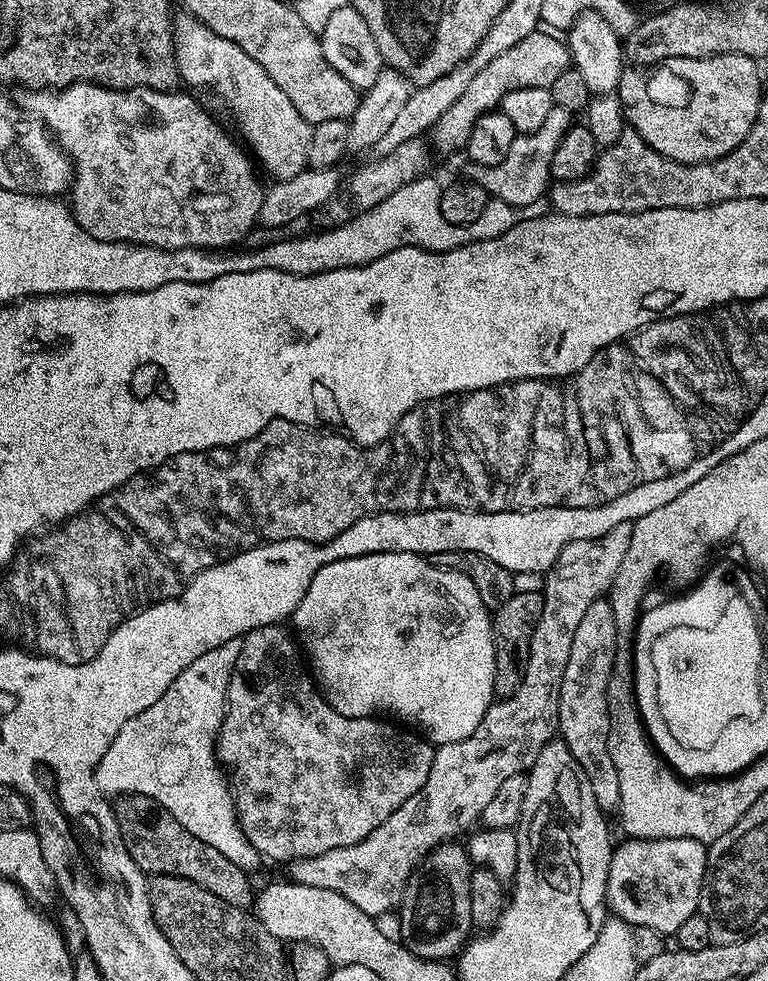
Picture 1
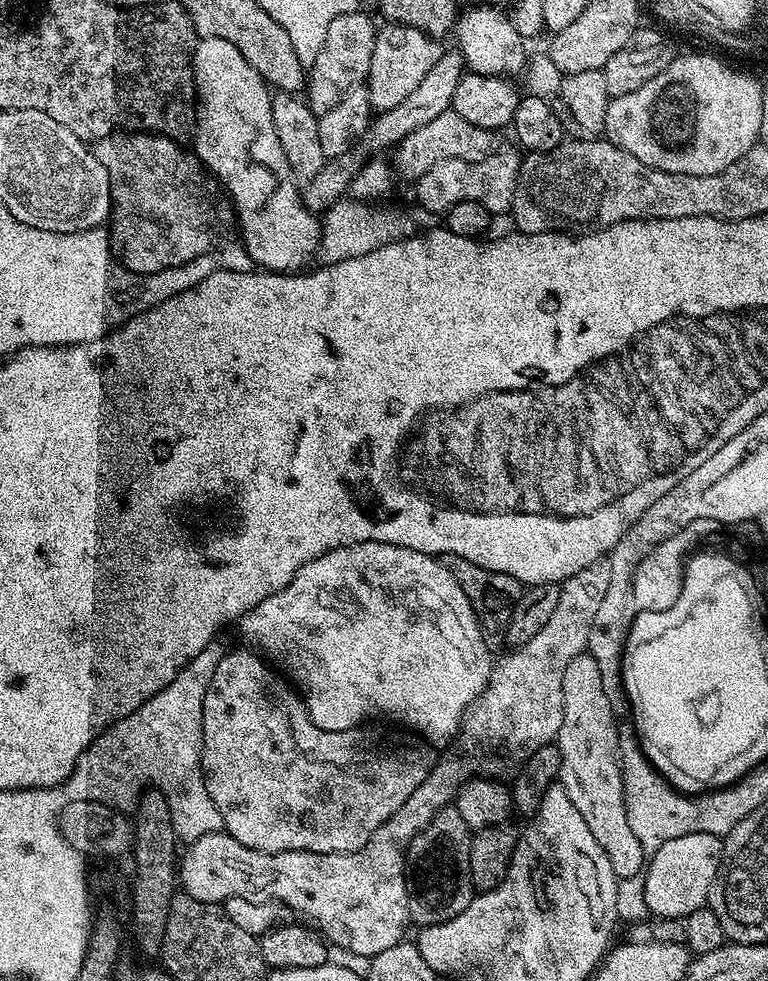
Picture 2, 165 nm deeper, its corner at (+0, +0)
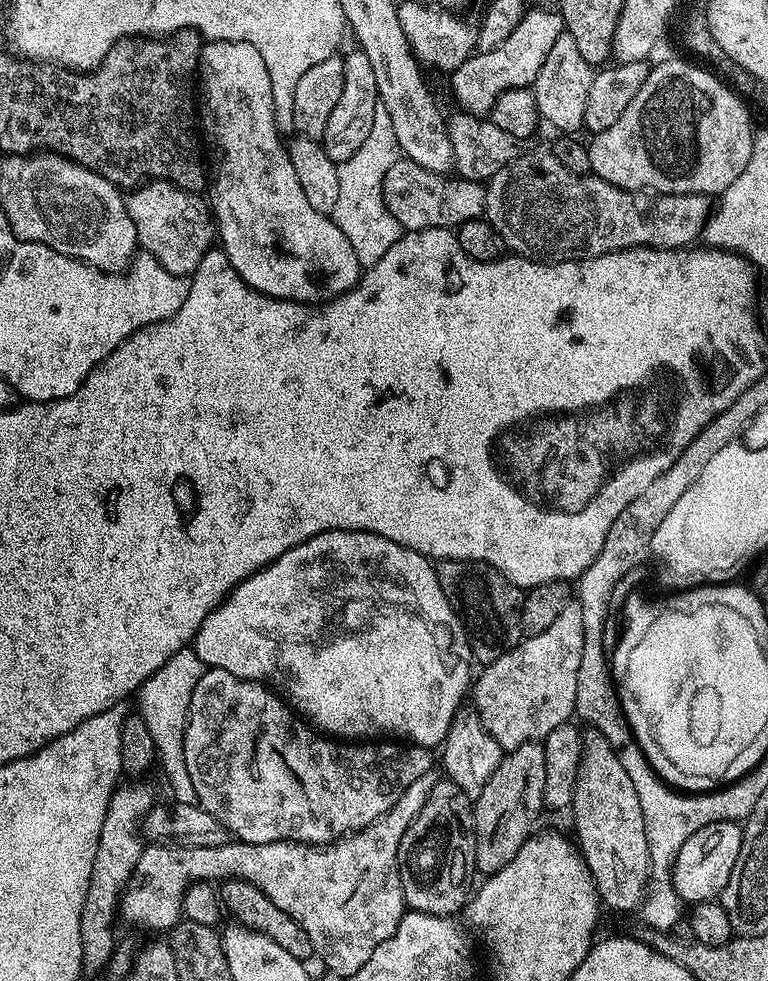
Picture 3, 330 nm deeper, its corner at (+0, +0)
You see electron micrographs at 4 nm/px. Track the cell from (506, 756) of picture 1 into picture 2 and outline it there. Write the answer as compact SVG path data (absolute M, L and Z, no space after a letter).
M601 562L586 566L586 570L578 570L578 574L574 574L570 578L566 578L560 584L560 601L558 602L558 610L554 610L554 614L550 614L550 622L546 622L546 626L542 626L542 630L538 630L538 634L534 634L534 638L530 638L530 642L513 647L509 656L499 657L498 662L493 663L492 673L488 679L488 684L484 687L484 693L476 699L476 703L468 709L466 719L460 725L460 731L456 733L455 740L451 745L445 747L439 753L434 770L430 770L430 774L426 774L426 782L422 782L422 786L418 786L418 790L414 790L414 794L410 794L410 798L406 798L406 802L402 802L400 809L395 812L382 826L378 826L378 830L374 830L374 834L370 838L370 842L366 842L366 846L362 846L357 852L347 852L346 854L322 854L320 852L259 852L250 846L242 846L242 842L238 842L233 836L221 830L211 832L202 838L191 841L188 853L183 853L182 863L178 868L178 880L183 891L189 896L193 896L198 902L214 903L223 905L229 896L234 898L246 898L247 900L270 900L277 904L284 905L285 909L301 912L305 921L311 922L318 926L325 941L329 945L337 944L340 948L345 948L348 952L353 952L356 956L365 956L371 958L382 954L382 950L390 950L390 946L401 943L405 939L404 931L410 928L408 918L408 883L404 880L404 861L408 854L408 847L412 839L423 830L426 825L434 818L434 814L438 814L441 810L449 807L456 799L456 793L460 790L460 785L469 778L500 778L503 772L515 773L521 766L527 765L529 758L538 750L542 750L542 746L553 743L555 741L558 730L562 726L562 677L566 674L566 666L570 666L570 662L574 662L576 656L585 655L588 639L596 626L596 615L599 608L602 607L602 597L606 594L606 589L610 586L610 570L607 563Z

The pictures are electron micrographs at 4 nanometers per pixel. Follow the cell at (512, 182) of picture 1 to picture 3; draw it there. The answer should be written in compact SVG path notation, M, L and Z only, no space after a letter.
M407 158L396 162L383 182L385 204L405 231L432 228L450 230L468 220L479 219L486 210L486 192L481 181L434 173Z

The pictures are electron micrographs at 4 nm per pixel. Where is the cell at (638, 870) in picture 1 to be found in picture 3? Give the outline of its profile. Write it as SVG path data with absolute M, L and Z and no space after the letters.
M735 820L710 822L710 826L702 826L698 834L690 834L686 842L682 842L682 850L678 850L676 861L672 863L672 884L678 890L680 899L692 904L701 904L704 900L714 900L720 891L730 882L730 873L734 871L734 862L738 862L738 854L742 850L743 827Z

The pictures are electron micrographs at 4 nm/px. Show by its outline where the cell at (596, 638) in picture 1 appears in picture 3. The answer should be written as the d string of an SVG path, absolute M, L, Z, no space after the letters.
M599 730L584 732L584 754L570 815L576 823L575 843L594 878L603 907L613 908L616 912L635 913L640 905L645 903L646 893L650 888L648 875L653 875L654 872L650 858L650 846L646 838L646 822L642 814L641 803L638 802L637 791L634 790L634 781L631 780L630 774L626 774L618 754L612 749L611 741Z

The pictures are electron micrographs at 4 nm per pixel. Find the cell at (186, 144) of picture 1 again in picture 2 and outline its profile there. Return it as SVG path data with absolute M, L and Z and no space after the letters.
M133 132L131 134L113 134L105 140L97 140L94 144L94 151L98 162L106 166L106 174L110 174L110 190L112 191L112 214L110 217L110 247L115 259L123 264L129 272L137 272L139 276L149 276L155 272L165 272L171 268L177 268L183 264L189 264L191 260L197 260L200 256L205 256L211 252L219 253L220 249L228 247L238 236L238 221L236 219L236 209L232 207L232 201L228 199L228 194L221 186L219 180L207 171L199 158L191 151L188 152L177 141L157 136L151 132Z

